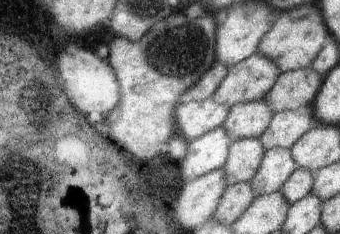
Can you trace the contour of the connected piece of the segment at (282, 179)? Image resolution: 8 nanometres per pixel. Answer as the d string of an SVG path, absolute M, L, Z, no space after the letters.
M274 147L267 150L256 175L250 181L250 185L254 188L254 195L258 197L276 193L296 170L296 161L290 149Z

